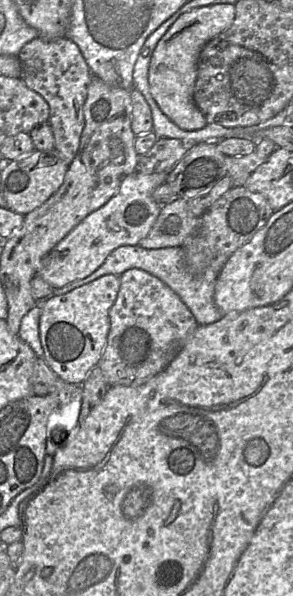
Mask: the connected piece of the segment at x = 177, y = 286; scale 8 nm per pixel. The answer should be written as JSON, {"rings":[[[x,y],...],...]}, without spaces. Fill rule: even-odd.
{"rings":[[[140,245],[120,246],[111,252],[103,264],[92,274],[61,288],[54,288],[51,296],[67,293],[106,274],[120,276],[125,271],[133,268],[142,269],[158,277],[168,285],[192,312],[199,325],[211,324],[221,319],[224,315],[214,301],[215,284],[220,271],[207,269],[202,274],[192,273],[186,266],[185,253],[182,247],[145,249]]]}

